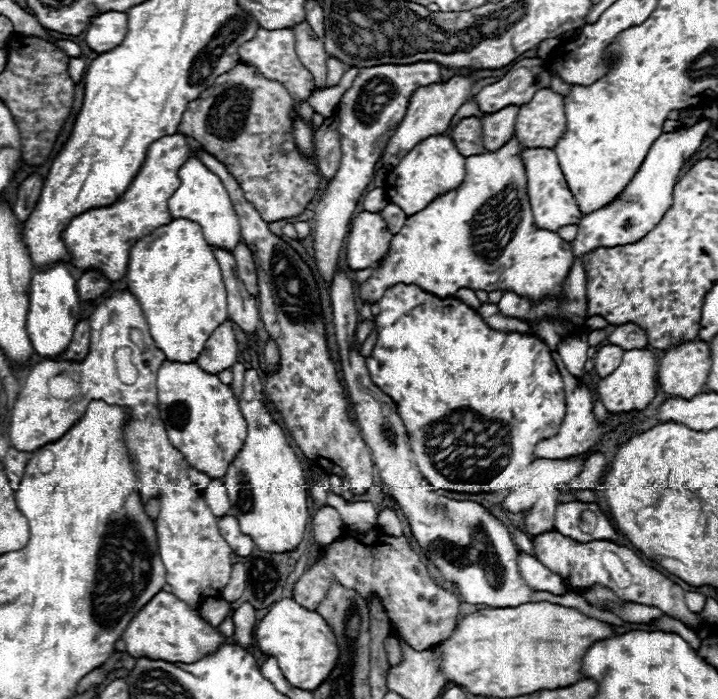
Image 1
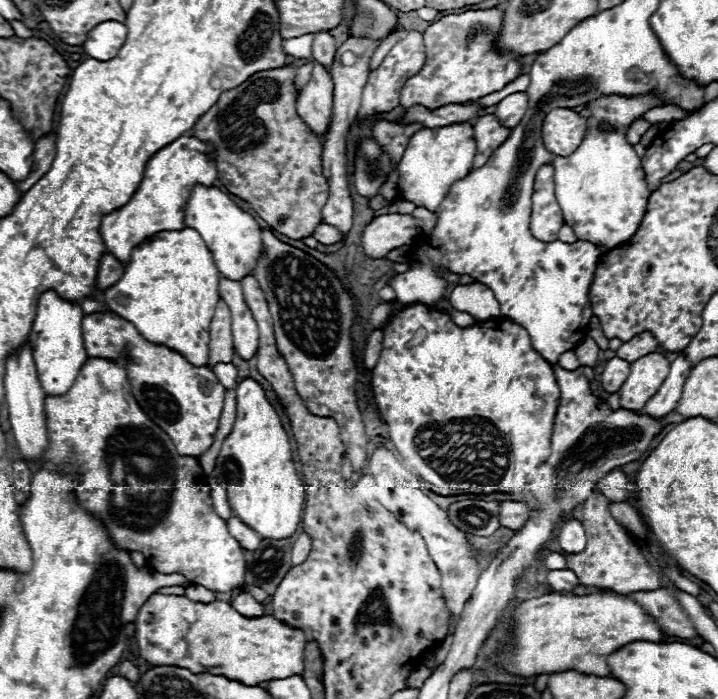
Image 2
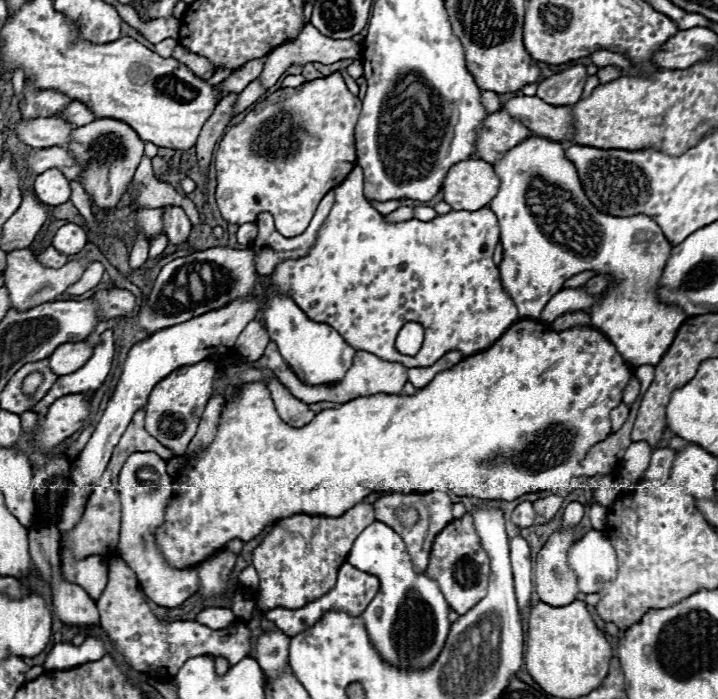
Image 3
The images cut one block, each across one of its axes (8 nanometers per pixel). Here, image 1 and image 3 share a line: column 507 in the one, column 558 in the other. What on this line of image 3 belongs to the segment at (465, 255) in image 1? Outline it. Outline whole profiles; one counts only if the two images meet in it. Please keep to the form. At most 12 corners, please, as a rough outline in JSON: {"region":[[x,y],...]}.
{"region":[[564,146],[494,164],[502,286],[540,320],[568,278],[628,364],[686,320],[658,300],[672,248],[644,214],[594,208]]}

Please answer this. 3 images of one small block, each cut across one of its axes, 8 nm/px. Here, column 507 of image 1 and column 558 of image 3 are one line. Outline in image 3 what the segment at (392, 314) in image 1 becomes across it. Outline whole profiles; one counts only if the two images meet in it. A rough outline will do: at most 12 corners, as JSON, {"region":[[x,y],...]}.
{"region":[[516,320],[412,396],[224,406],[174,568],[368,494],[570,486],[636,368]]}

